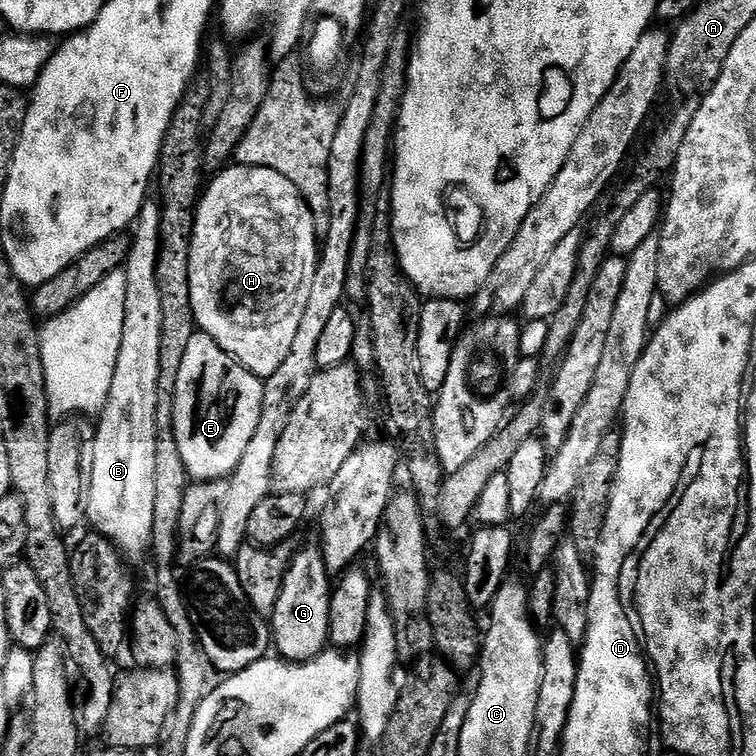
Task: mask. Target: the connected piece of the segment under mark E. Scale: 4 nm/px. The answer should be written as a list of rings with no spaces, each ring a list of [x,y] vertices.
[[[197,331],[186,346],[177,390],[173,400],[173,430],[178,454],[196,482],[220,482],[231,476],[242,462],[242,454],[262,414],[264,380],[248,372],[202,331]]]

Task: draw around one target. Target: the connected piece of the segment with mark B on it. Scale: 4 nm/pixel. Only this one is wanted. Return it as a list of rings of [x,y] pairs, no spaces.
[[[146,202],[140,207],[126,267],[126,322],[122,326],[122,350],[118,350],[118,366],[114,366],[114,382],[110,382],[110,394],[106,406],[98,414],[95,423],[94,474],[90,478],[87,523],[95,531],[111,541],[125,557],[140,556],[149,551],[154,526],[154,442],[155,406],[158,394],[159,352],[162,346],[162,302],[158,294],[156,263],[160,249],[160,205]]]

